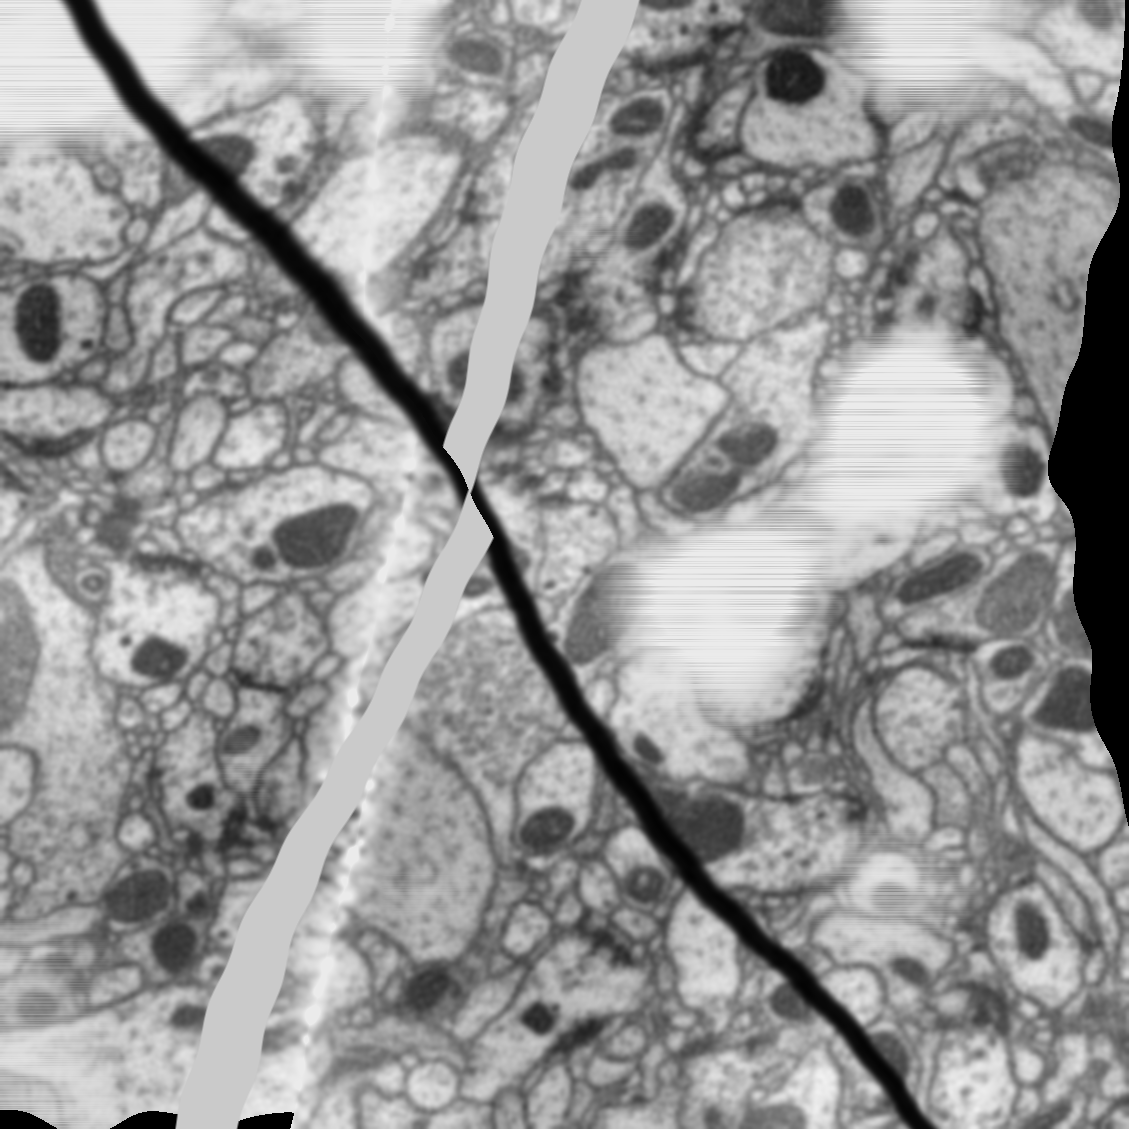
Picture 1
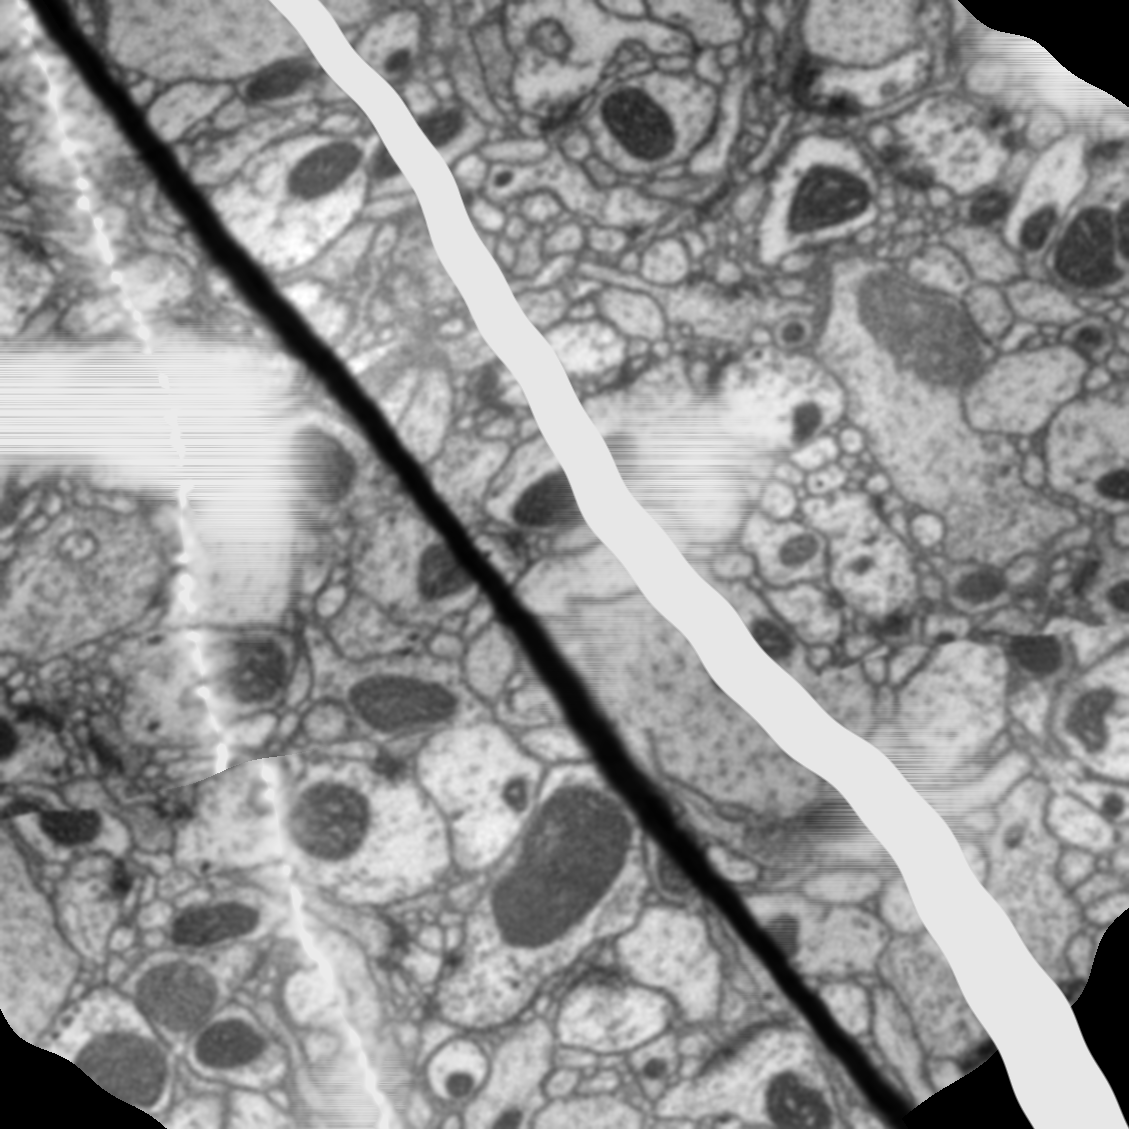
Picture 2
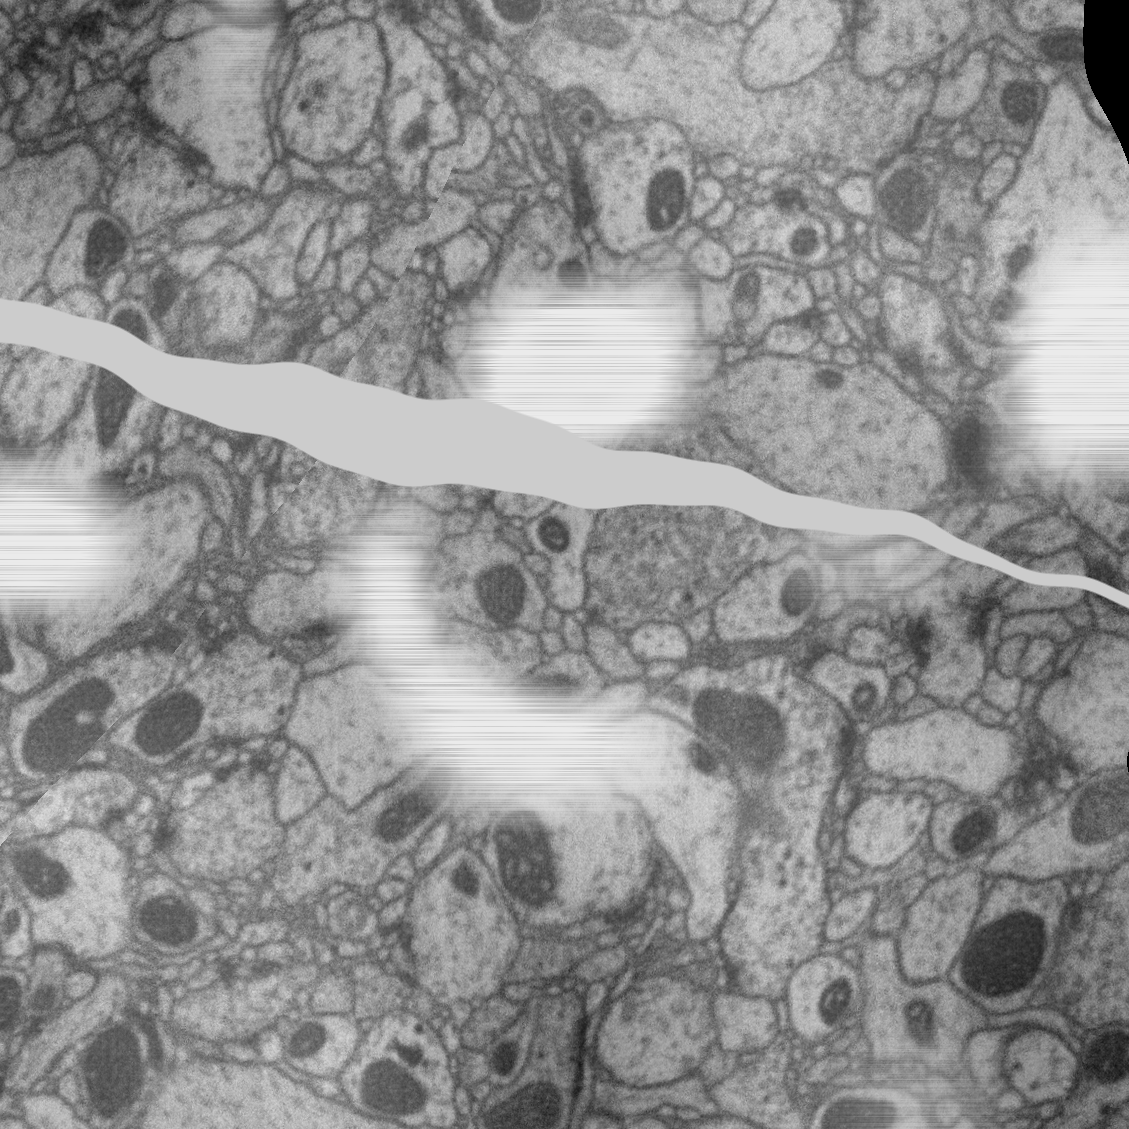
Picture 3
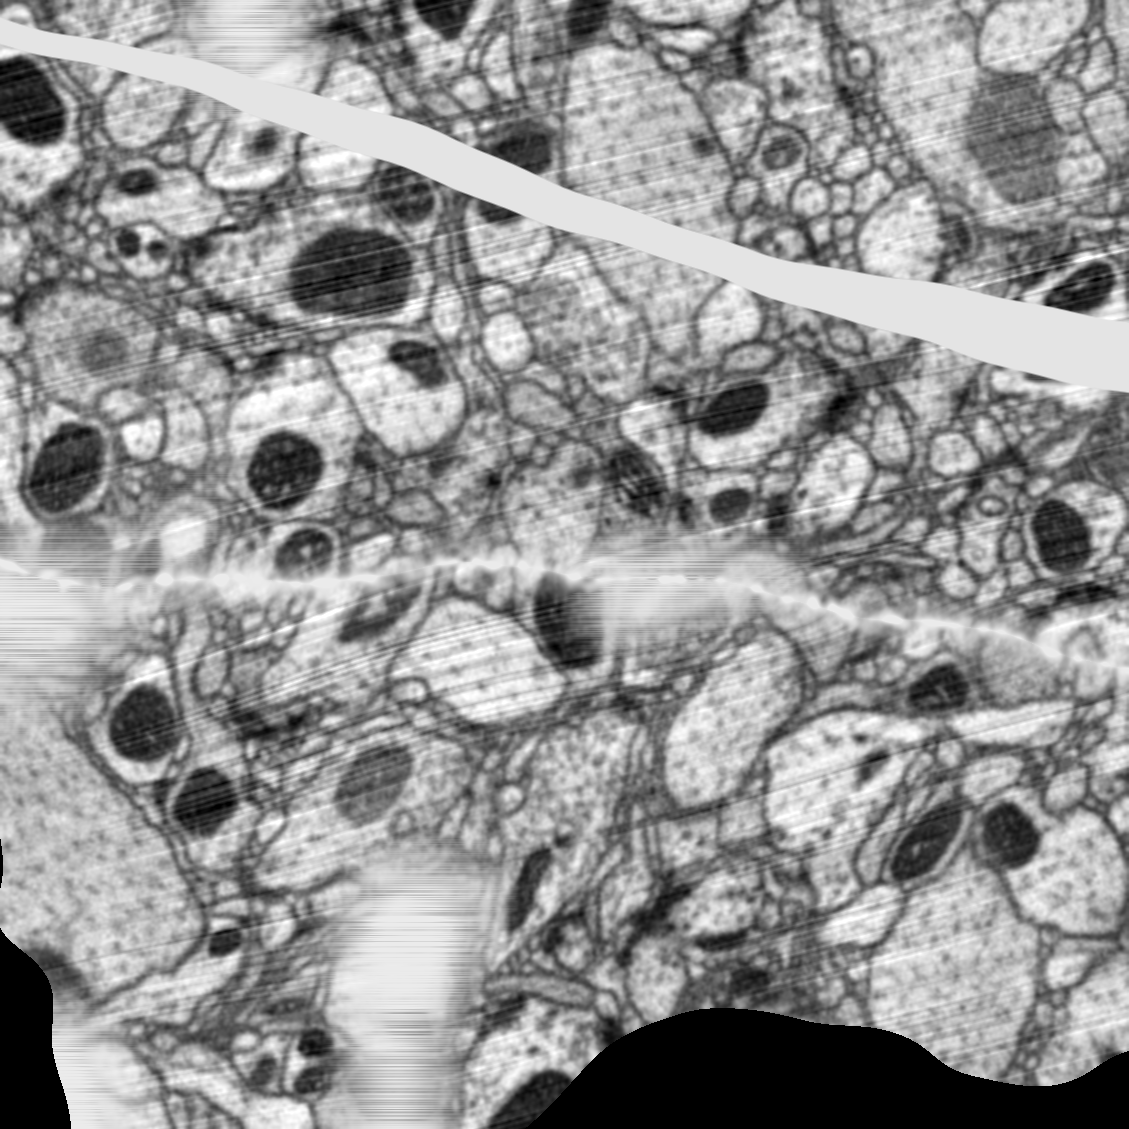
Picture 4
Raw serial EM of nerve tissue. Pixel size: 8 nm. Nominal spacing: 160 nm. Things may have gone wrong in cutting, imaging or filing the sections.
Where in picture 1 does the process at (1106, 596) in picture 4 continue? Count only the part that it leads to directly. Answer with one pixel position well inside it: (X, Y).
(36, 203)

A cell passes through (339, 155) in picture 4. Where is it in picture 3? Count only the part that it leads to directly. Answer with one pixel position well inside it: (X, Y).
(947, 744)

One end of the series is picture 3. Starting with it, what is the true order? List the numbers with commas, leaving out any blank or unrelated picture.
3, 1, 2, 4

